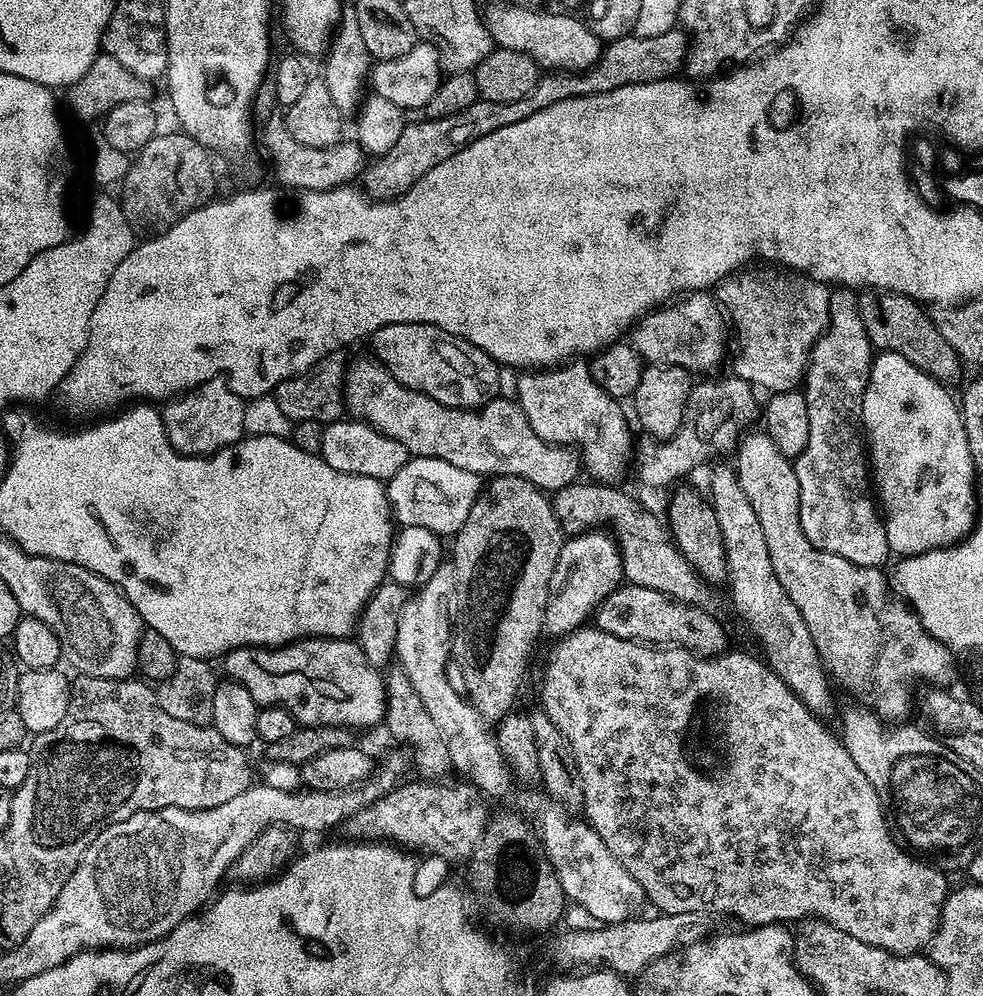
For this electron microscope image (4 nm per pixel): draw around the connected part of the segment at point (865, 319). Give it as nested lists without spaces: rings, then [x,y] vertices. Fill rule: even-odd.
[[[864,290],[859,293],[858,299],[862,326],[866,326],[866,334],[873,349],[902,354],[906,362],[918,366],[918,370],[941,382],[949,382],[959,374],[962,367],[960,357],[956,355],[950,342],[946,342],[946,338],[938,334],[935,323],[929,317],[928,320],[924,317],[925,309],[917,301],[900,292],[887,290]]]

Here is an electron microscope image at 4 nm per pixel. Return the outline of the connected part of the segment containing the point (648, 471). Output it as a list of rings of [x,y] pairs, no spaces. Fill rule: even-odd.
[[[728,374],[728,377],[725,378],[725,380],[712,380],[716,378],[704,378],[701,380],[704,380],[701,382],[693,383],[692,386],[692,392],[690,395],[688,395],[688,405],[686,406],[686,410],[684,411],[684,421],[682,422],[682,426],[678,429],[677,432],[674,433],[674,435],[669,436],[667,440],[658,440],[655,438],[648,438],[645,439],[645,444],[635,449],[634,452],[634,472],[636,468],[636,476],[638,479],[641,480],[642,483],[645,484],[648,488],[664,488],[667,486],[667,484],[675,485],[677,482],[675,480],[680,480],[683,478],[683,476],[688,476],[691,474],[692,471],[695,470],[696,467],[699,466],[699,464],[704,464],[707,462],[708,459],[711,458],[711,456],[720,456],[723,454],[723,452],[731,453],[733,449],[737,447],[738,441],[741,436],[744,435],[745,432],[749,431],[750,425],[748,424],[751,422],[752,419],[757,419],[758,416],[758,404],[756,408],[756,396],[757,393],[754,391],[753,385],[746,383],[742,378],[738,378],[734,374]]]

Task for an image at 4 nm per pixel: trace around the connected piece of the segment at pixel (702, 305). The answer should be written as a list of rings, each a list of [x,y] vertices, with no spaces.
[[[707,291],[689,292],[636,321],[630,332],[630,343],[641,360],[649,365],[673,364],[690,374],[712,374],[723,362],[724,351],[727,348],[729,351],[730,328],[719,303]]]

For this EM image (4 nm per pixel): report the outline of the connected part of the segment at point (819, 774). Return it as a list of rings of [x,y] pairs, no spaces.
[[[595,626],[577,628],[575,632],[561,635],[555,642],[557,644],[548,652],[548,661],[544,664],[544,677],[540,680],[540,700],[544,703],[541,704],[542,711],[548,715],[550,722],[554,722],[554,726],[558,726],[558,730],[562,730],[562,734],[566,734],[566,739],[570,742],[570,750],[574,750],[578,774],[582,774],[583,819],[588,827],[594,829],[598,834],[598,838],[602,838],[602,842],[606,842],[606,850],[610,850],[610,854],[614,854],[614,858],[618,858],[618,862],[622,862],[622,866],[626,866],[626,870],[630,870],[630,874],[638,882],[638,886],[642,886],[647,903],[649,905],[656,904],[655,911],[657,913],[673,916],[674,914],[686,914],[687,912],[699,912],[701,914],[725,912],[728,916],[737,916],[738,919],[745,920],[745,925],[748,926],[784,924],[789,922],[788,920],[803,922],[809,918],[815,918],[838,926],[838,930],[846,930],[854,938],[858,938],[858,942],[866,942],[875,948],[893,952],[895,956],[910,956],[919,953],[923,949],[920,947],[923,944],[925,947],[931,941],[932,935],[936,933],[940,923],[940,910],[944,899],[948,897],[950,891],[950,883],[948,884],[947,878],[934,865],[927,864],[927,862],[932,862],[913,854],[903,843],[898,842],[889,821],[886,819],[886,805],[881,800],[880,795],[874,790],[874,786],[870,786],[870,778],[866,778],[866,774],[862,774],[862,770],[858,770],[858,766],[854,766],[854,758],[850,758],[850,754],[844,749],[843,743],[833,733],[832,737],[824,729],[824,724],[820,721],[823,719],[817,713],[808,709],[788,689],[786,682],[782,682],[782,678],[778,678],[776,671],[768,667],[767,663],[759,655],[756,655],[756,657],[751,656],[748,652],[732,652],[733,650],[728,650],[719,656],[697,656],[695,652],[687,648],[640,644],[637,640],[614,638],[614,634],[606,634]]]

